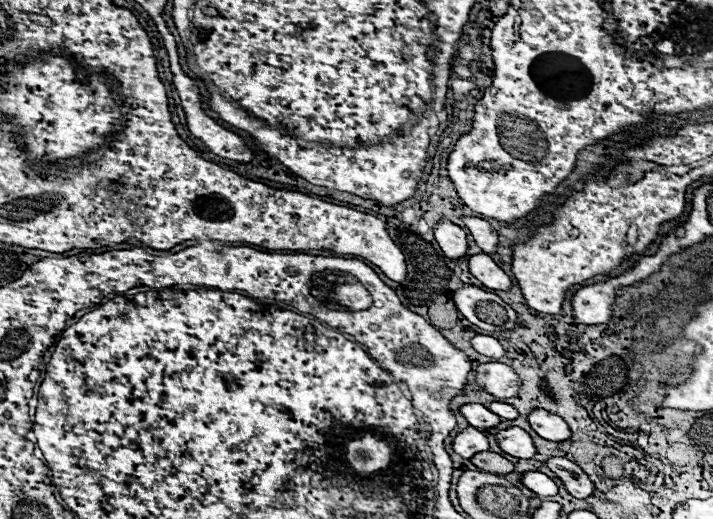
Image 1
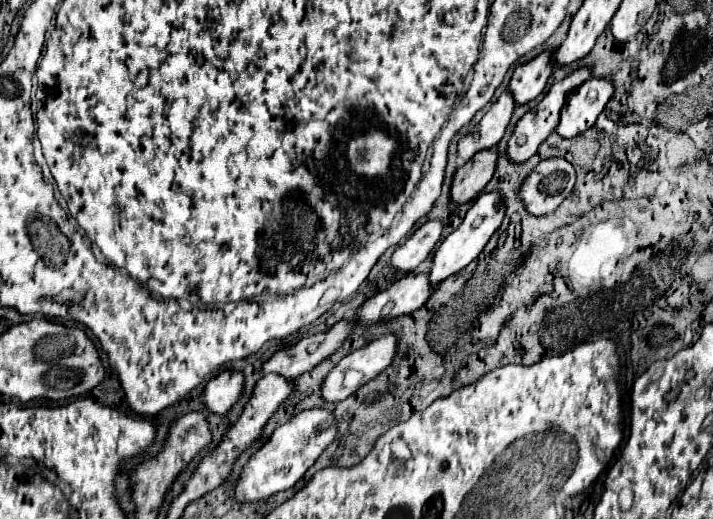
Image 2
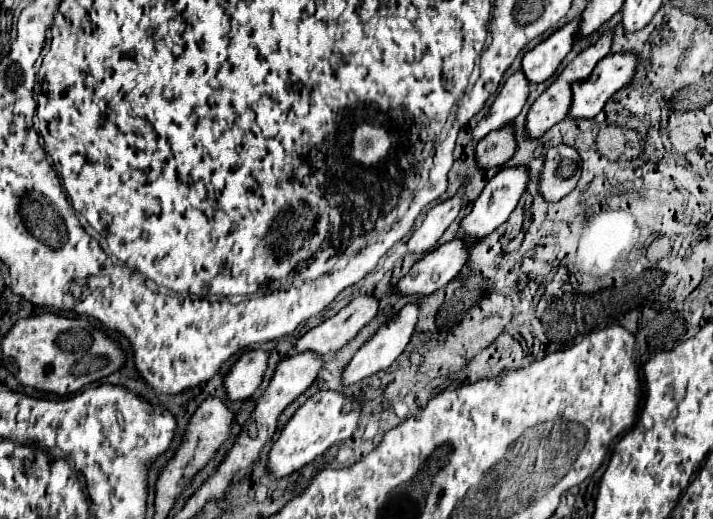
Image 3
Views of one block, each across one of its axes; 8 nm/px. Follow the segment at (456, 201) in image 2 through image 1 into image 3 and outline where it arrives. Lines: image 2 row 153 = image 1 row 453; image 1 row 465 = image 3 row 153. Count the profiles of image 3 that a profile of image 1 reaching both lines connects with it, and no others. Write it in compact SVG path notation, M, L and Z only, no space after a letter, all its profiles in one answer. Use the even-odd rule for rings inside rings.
M510 126L492 132L490 136L482 138L474 148L476 166L486 172L490 168L504 166L514 154L514 132Z

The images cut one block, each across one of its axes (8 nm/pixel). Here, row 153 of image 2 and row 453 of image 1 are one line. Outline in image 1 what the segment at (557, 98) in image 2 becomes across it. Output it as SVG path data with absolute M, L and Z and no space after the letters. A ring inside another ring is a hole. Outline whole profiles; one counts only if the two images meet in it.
M508 428L508 430L500 430L496 434L496 440L500 444L500 448L514 456L514 458L522 458L522 460L530 460L536 454L534 442L530 438L528 432L524 432L522 428Z

